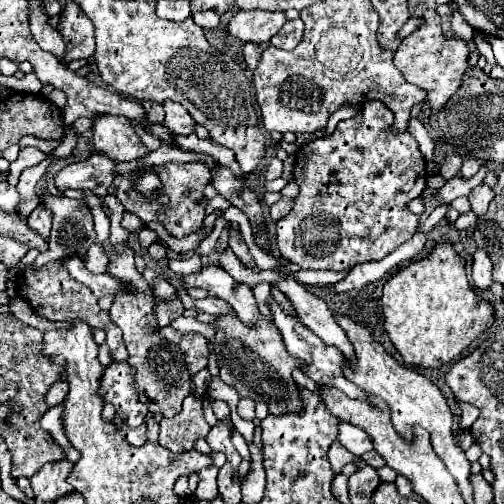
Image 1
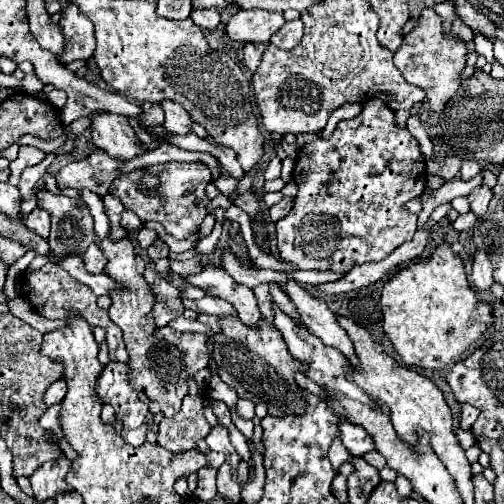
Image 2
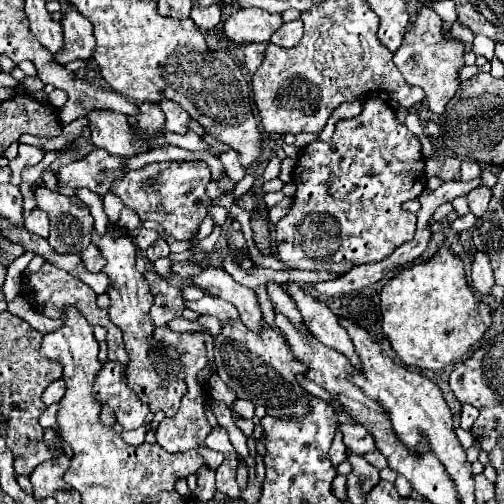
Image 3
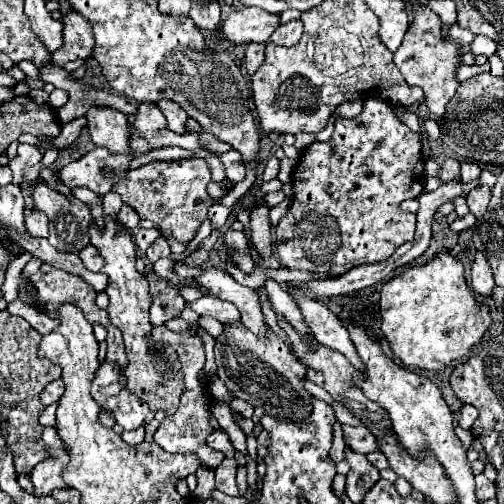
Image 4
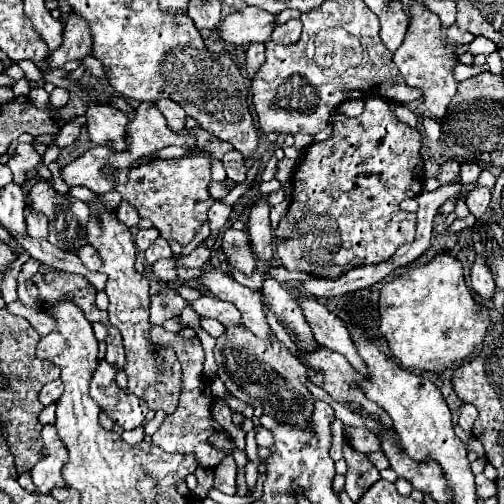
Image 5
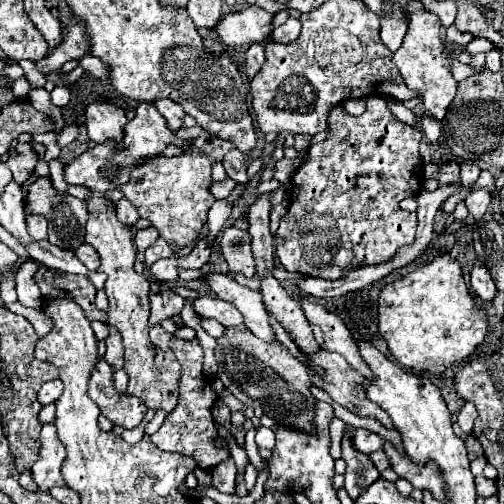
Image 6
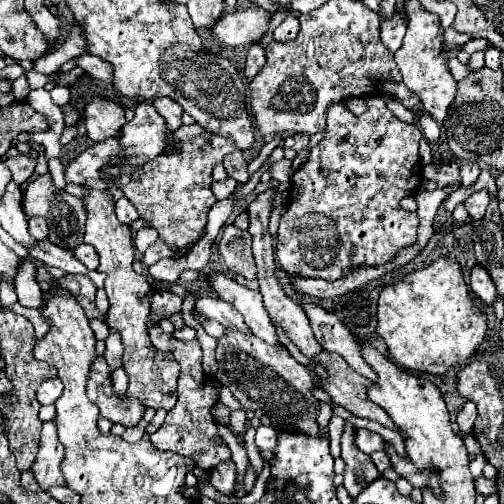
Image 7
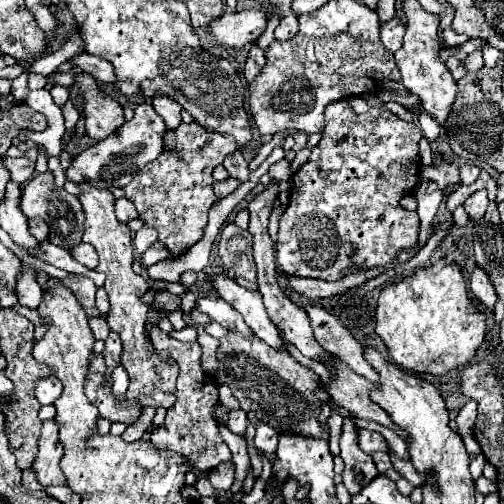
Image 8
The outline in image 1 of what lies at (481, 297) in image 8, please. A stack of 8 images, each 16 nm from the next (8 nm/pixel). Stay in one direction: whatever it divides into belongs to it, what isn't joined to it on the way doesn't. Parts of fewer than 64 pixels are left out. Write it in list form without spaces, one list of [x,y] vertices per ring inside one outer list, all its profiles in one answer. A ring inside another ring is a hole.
[[[476,250],[474,264],[472,264],[472,282],[478,290],[490,290],[492,280],[492,262],[484,250]]]

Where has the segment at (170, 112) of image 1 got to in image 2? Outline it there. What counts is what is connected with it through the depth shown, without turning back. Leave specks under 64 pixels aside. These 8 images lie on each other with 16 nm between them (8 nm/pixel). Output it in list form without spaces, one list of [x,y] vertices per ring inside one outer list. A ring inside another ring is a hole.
[[[164,100],[160,102],[164,114],[166,114],[166,122],[164,122],[164,128],[168,128],[168,132],[174,132],[174,134],[188,134],[190,132],[190,114],[176,102],[172,100]]]

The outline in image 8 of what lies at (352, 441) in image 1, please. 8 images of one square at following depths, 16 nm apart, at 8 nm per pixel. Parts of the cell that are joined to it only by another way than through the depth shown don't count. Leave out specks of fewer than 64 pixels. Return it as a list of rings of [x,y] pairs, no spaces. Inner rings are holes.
[[[360,430],[360,448],[368,454],[372,452],[380,452],[380,450],[388,450],[388,442],[386,438],[380,434],[380,432],[374,432],[374,430]]]

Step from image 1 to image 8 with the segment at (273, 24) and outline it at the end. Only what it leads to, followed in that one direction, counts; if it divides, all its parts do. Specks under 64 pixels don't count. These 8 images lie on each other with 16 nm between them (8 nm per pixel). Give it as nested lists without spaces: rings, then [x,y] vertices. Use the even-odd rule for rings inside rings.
[[[244,10],[244,12],[226,12],[214,18],[208,24],[208,32],[228,48],[240,48],[250,42],[256,42],[258,36],[266,30],[268,16],[262,10]]]

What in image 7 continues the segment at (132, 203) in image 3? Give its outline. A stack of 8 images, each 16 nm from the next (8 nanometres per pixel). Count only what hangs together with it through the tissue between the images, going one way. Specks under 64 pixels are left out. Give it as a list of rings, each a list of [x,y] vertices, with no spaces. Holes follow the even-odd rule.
[[[182,124],[170,134],[174,140],[170,140],[168,146],[176,148],[176,152],[164,152],[144,168],[136,170],[132,174],[132,180],[122,186],[122,190],[124,196],[136,206],[140,218],[146,220],[150,228],[156,228],[160,240],[164,240],[168,248],[178,254],[202,238],[208,210],[216,202],[216,196],[212,194],[212,168],[220,164],[226,154],[236,150],[236,144],[232,136],[224,138],[220,134],[204,130],[200,124]]]

